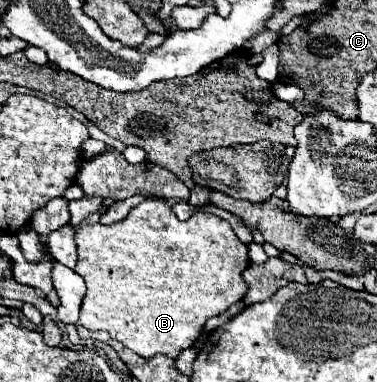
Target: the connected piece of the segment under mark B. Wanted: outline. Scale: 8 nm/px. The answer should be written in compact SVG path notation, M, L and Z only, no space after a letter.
M145 199L119 223L81 225L75 241L79 253L75 271L87 283L79 323L91 331L107 331L145 359L157 353L175 359L179 351L189 349L197 341L209 317L221 315L247 293L247 285L241 279L241 273L249 265L247 245L237 239L227 221L213 213L195 211L187 221L179 221L163 199Z

